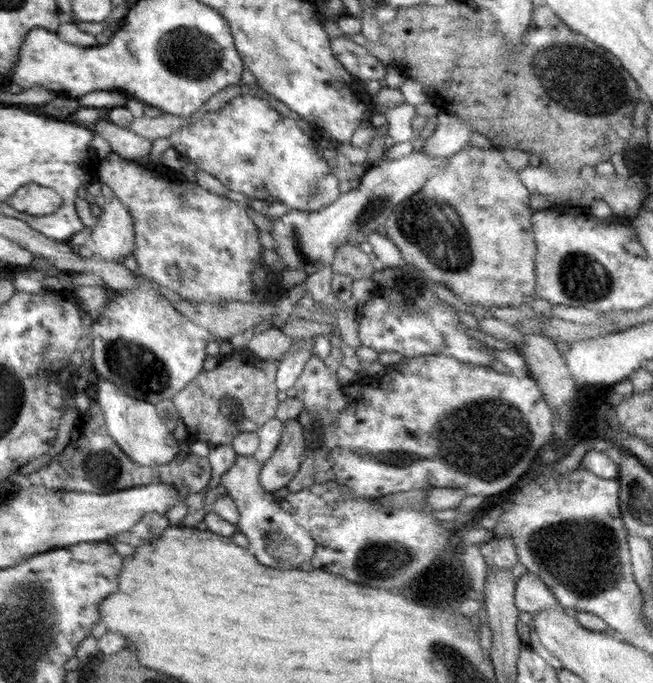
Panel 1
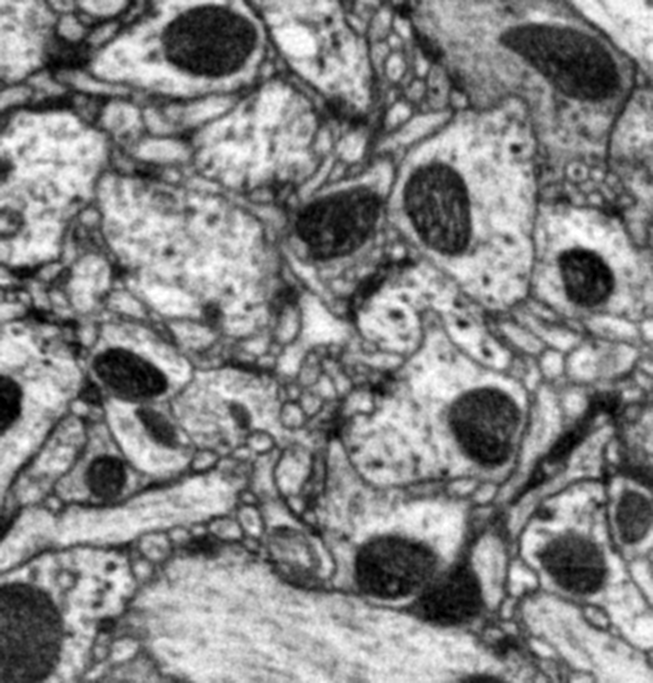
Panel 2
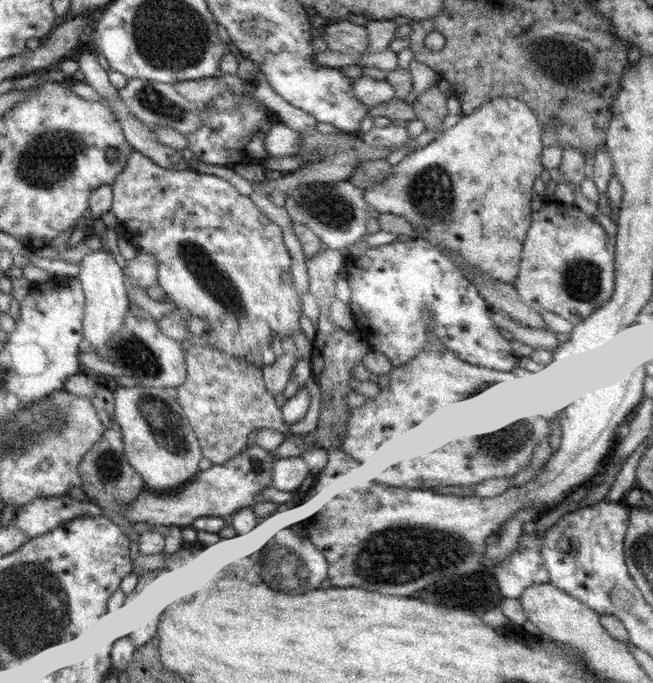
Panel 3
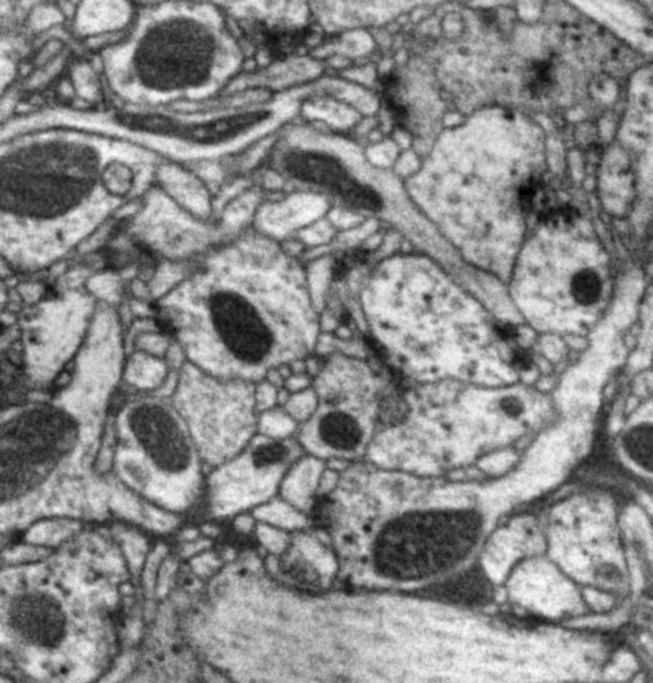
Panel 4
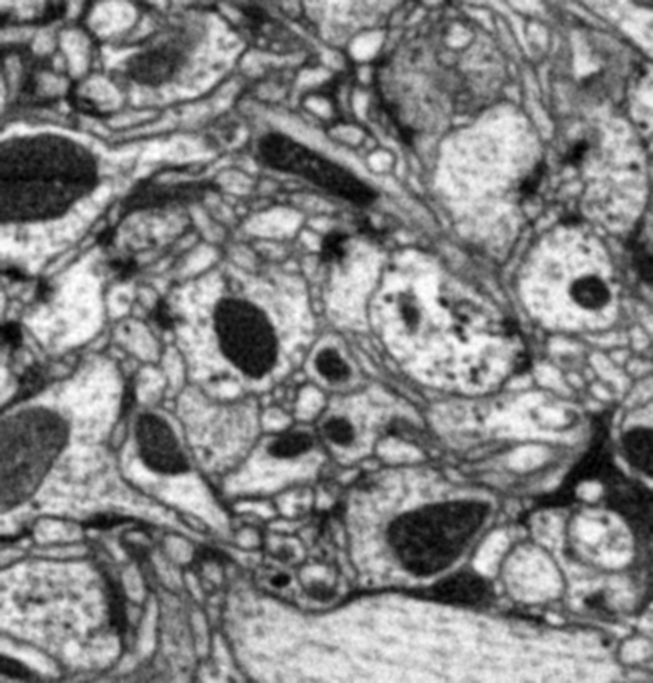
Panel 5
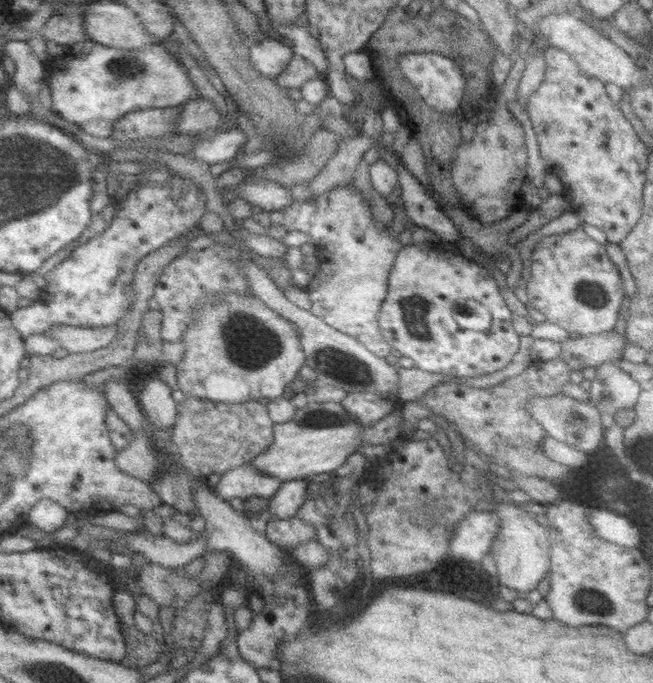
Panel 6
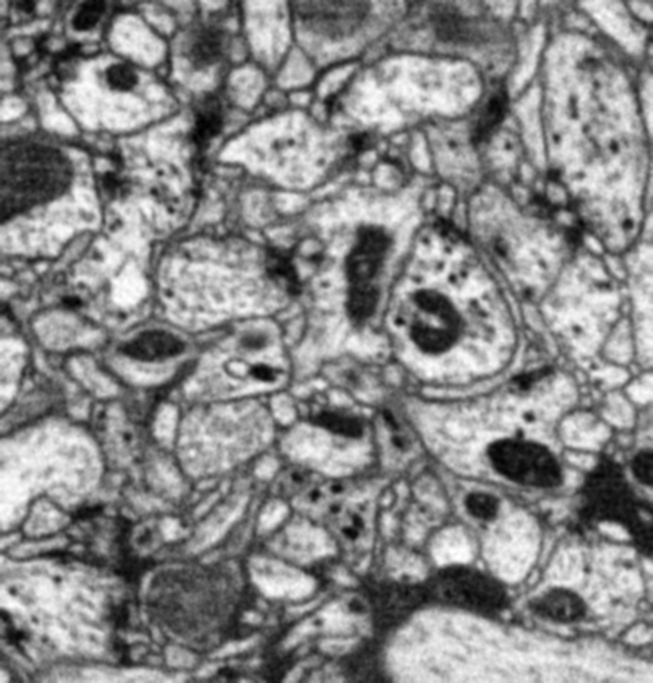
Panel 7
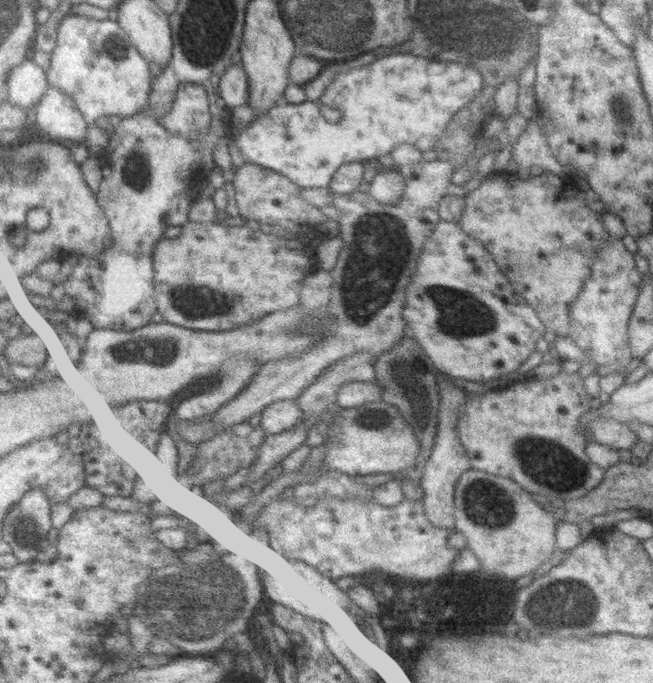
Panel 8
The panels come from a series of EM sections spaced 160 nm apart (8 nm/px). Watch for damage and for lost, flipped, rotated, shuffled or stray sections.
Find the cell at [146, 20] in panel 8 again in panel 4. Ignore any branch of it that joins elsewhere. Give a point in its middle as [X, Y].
[101, 10]

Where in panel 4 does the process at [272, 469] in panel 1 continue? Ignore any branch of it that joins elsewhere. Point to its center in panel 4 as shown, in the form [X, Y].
[297, 487]

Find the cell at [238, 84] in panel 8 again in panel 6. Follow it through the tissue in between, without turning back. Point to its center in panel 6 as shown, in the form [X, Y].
[270, 57]

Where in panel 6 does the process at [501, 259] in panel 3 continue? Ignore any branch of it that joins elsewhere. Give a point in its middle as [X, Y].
[487, 176]

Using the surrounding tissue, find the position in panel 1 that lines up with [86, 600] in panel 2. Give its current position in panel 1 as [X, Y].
[92, 582]

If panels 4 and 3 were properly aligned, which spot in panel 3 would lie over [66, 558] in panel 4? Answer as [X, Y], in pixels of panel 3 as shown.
[69, 542]

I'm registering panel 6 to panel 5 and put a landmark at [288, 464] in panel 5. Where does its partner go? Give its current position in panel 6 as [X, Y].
[294, 449]

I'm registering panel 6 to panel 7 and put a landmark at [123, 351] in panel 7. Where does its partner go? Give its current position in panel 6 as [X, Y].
[119, 351]

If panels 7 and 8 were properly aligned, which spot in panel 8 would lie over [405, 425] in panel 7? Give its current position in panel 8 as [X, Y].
[420, 416]

